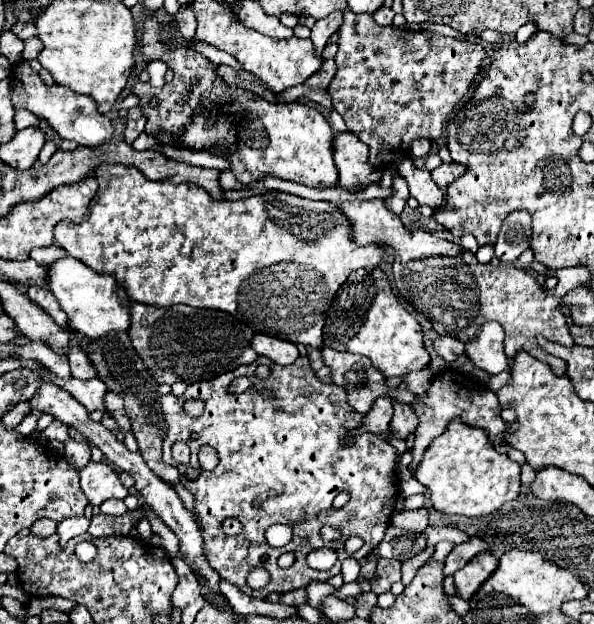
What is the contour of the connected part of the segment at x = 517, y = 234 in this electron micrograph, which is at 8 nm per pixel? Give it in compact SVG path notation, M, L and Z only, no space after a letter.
M514 211L510 213L504 223L502 229L498 233L498 241L494 245L496 249L496 257L500 261L516 261L520 257L522 251L526 251L530 247L530 215L526 211Z

